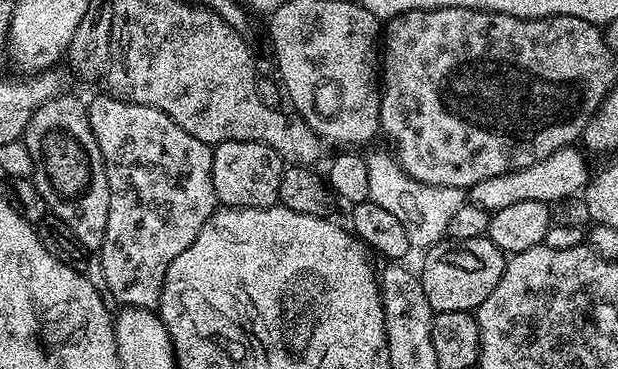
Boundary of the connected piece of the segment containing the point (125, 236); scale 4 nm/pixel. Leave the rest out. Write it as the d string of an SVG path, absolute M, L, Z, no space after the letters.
M115 95L107 96L96 97L93 101L87 102L90 127L94 131L94 139L98 139L98 147L102 151L102 159L106 167L106 183L110 187L110 215L106 215L106 239L102 239L102 247L98 251L100 259L98 273L99 276L104 276L105 286L103 285L103 288L113 302L115 302L114 300L117 301L117 306L129 309L155 310L160 304L162 283L166 279L166 271L170 267L170 263L174 263L174 259L178 259L178 255L182 255L182 251L186 251L186 247L190 247L190 243L194 243L194 239L198 239L198 231L202 231L202 227L218 208L214 183L212 182L213 146L202 143L202 139L194 139L194 135L190 135L190 131L182 131L182 127L178 127L178 123L174 123L174 119L170 119L165 113L154 107L146 107L133 101L121 101Z

